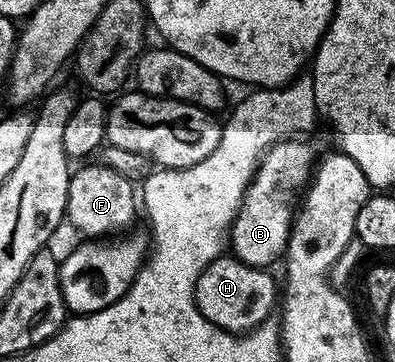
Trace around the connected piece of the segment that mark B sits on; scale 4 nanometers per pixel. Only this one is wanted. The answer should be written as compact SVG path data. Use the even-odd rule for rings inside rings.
M293 137L270 147L244 192L243 207L231 224L230 251L235 258L249 263L251 267L267 268L272 265L268 263L287 252L292 220L298 210L298 193L307 188L318 162L315 145L306 140Z

